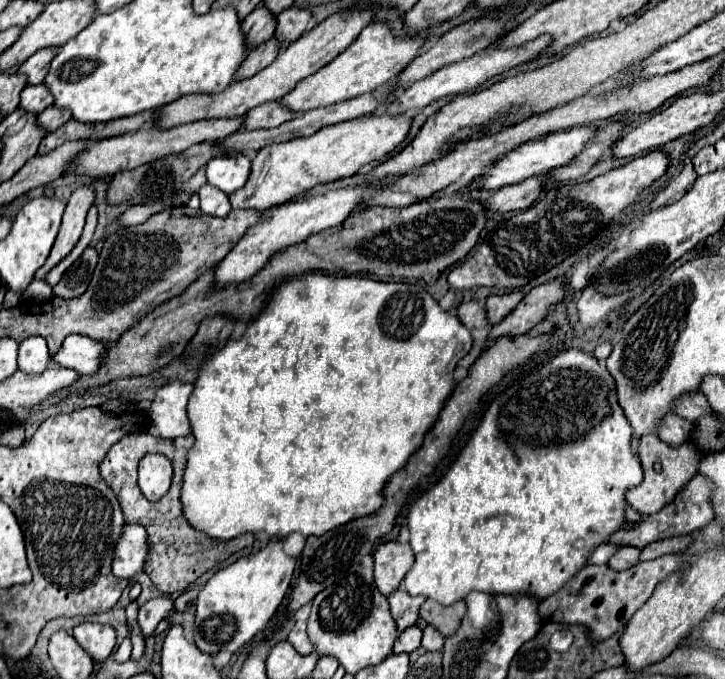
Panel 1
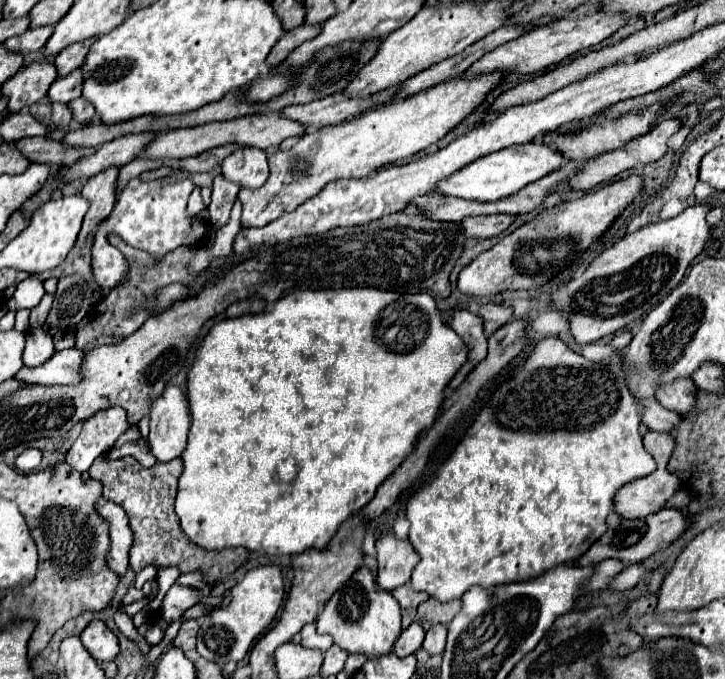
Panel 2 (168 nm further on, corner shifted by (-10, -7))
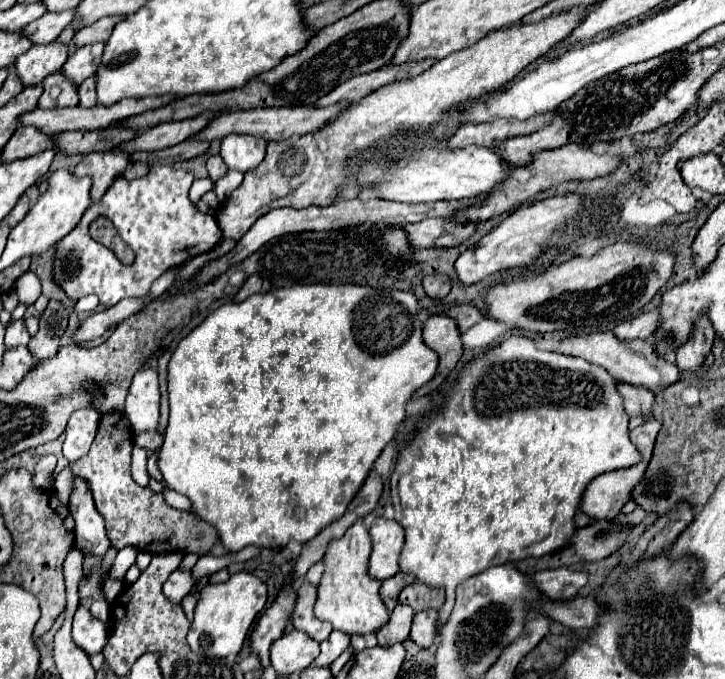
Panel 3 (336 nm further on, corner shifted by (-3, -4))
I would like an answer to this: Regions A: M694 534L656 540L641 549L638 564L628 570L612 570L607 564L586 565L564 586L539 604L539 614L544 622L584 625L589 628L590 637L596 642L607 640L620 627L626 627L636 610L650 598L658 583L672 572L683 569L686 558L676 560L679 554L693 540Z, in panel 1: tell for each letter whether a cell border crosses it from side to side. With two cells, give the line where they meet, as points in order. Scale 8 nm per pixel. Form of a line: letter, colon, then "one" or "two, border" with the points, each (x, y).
A: two, border (678, 554), (673, 552), (653, 559), (639, 561)

